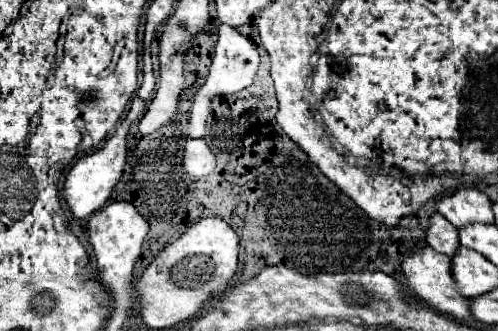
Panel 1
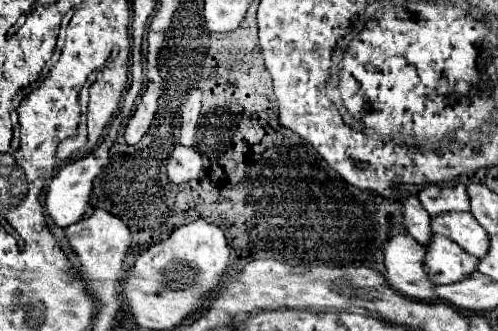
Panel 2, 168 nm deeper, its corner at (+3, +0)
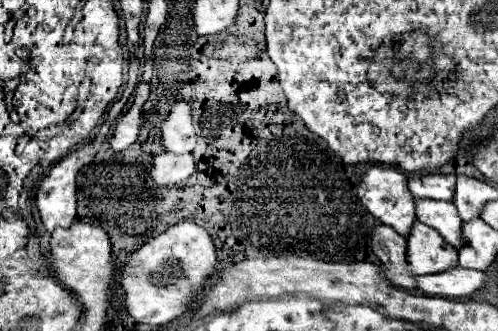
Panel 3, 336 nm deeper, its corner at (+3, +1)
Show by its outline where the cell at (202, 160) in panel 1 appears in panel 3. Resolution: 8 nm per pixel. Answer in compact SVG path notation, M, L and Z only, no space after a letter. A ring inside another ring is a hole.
M162 152L152 160L152 172L150 176L154 182L162 186L172 186L180 184L186 178L194 174L194 158L192 154L172 154L172 152Z

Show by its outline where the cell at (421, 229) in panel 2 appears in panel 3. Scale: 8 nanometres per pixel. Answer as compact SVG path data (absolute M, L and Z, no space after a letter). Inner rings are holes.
M372 166L360 180L358 196L374 218L392 226L404 238L410 234L412 224L416 220L416 202L414 202L414 196L410 194L410 190L408 190L408 178L402 172L398 172L396 168Z

